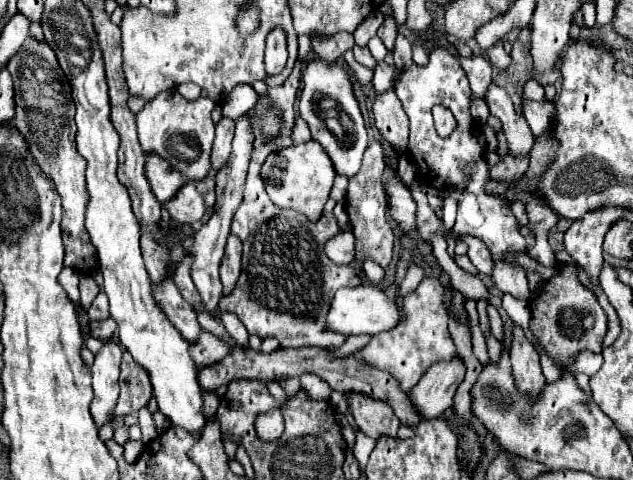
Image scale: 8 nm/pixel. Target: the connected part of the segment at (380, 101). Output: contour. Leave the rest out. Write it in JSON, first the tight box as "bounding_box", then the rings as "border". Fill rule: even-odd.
{"bounding_box":[374,90,408,152],"border":[[[392,90],[376,96],[374,106],[374,124],[384,140],[388,140],[396,152],[406,152],[406,140],[408,140],[408,116],[400,104],[400,100],[394,96]]]}

